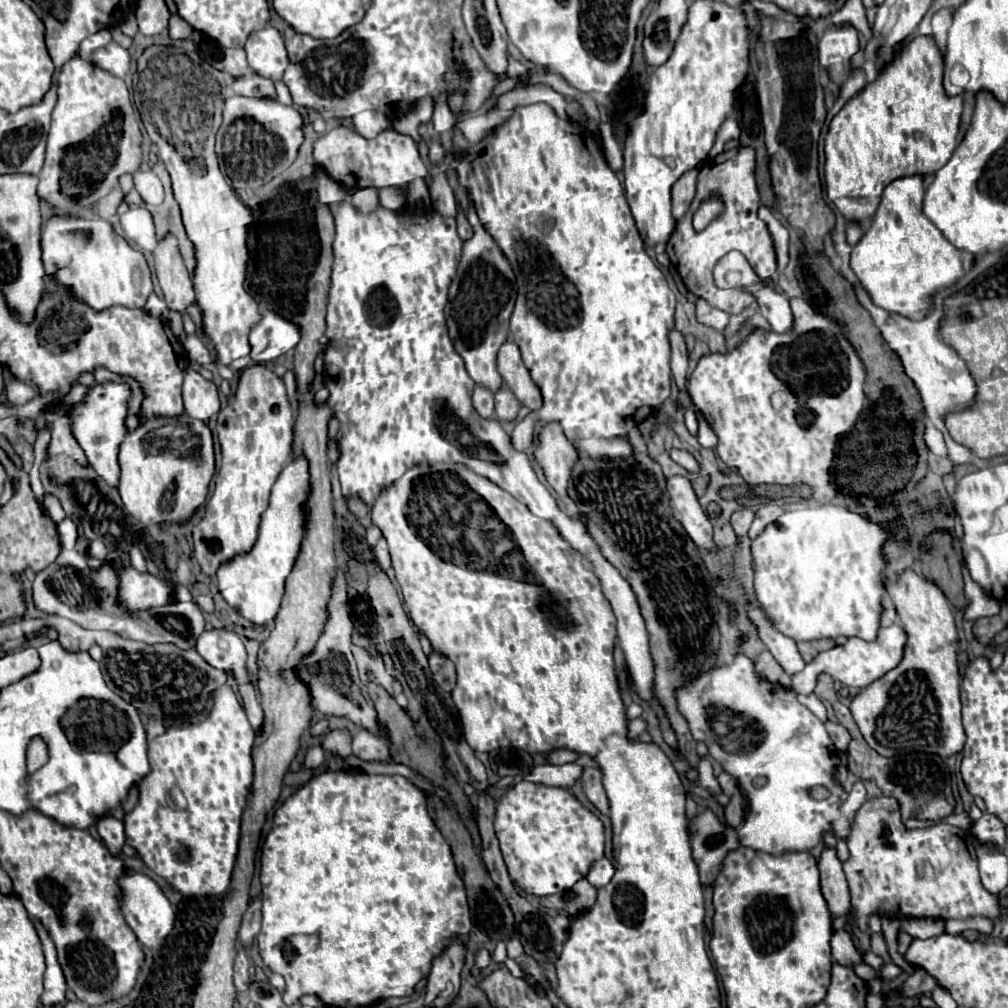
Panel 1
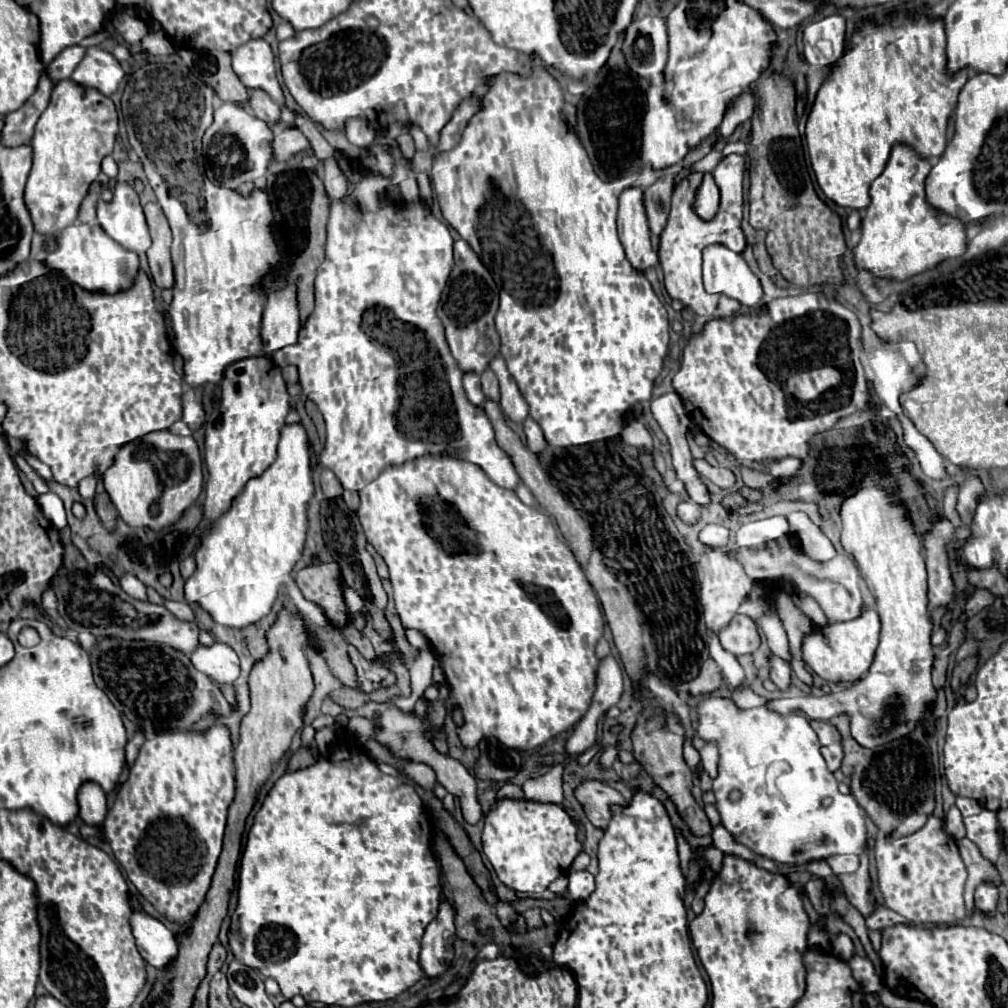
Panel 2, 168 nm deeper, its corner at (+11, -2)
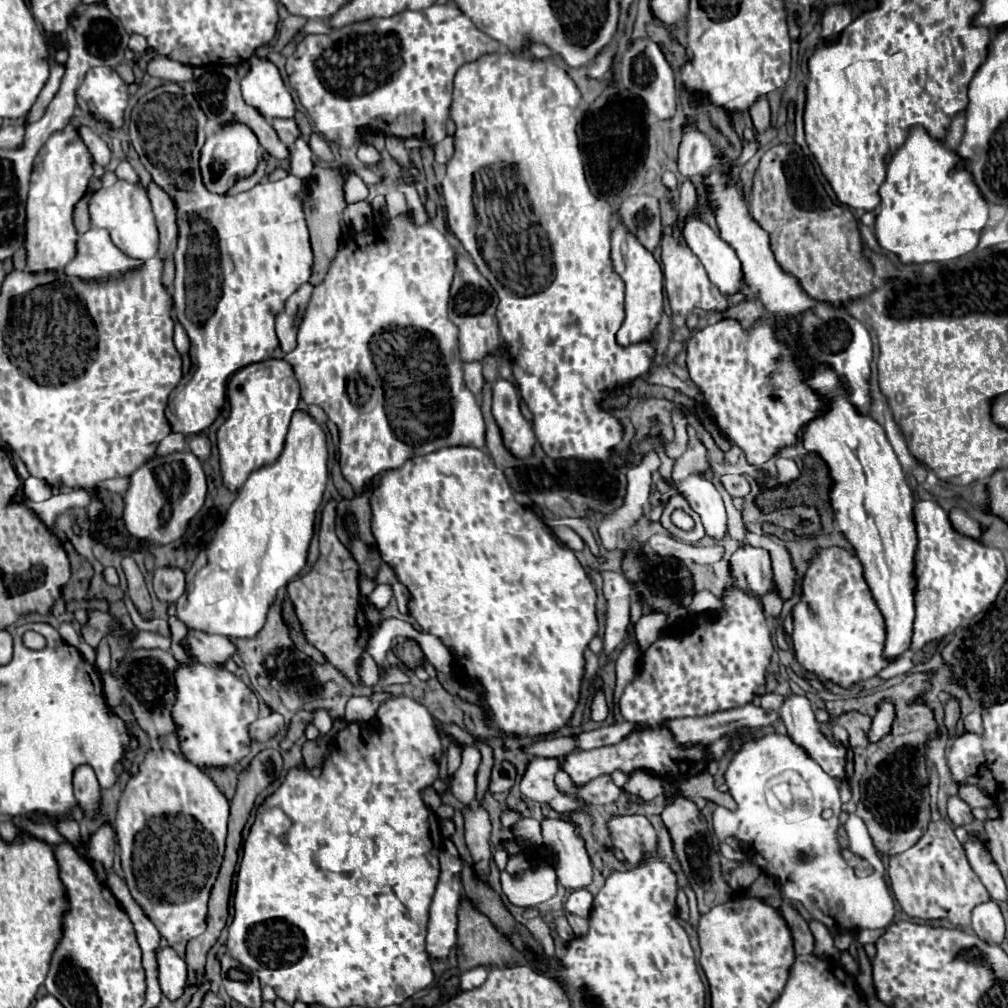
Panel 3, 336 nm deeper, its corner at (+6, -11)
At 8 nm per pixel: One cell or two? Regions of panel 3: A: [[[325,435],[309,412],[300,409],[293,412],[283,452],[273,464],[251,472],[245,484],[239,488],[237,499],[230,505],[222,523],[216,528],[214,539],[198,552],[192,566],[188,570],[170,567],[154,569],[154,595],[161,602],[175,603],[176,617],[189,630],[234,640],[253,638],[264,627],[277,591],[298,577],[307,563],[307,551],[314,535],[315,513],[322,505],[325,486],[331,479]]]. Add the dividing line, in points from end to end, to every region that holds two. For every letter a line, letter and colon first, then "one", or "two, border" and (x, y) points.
A: two, border (185, 570), (184, 590), (175, 603)

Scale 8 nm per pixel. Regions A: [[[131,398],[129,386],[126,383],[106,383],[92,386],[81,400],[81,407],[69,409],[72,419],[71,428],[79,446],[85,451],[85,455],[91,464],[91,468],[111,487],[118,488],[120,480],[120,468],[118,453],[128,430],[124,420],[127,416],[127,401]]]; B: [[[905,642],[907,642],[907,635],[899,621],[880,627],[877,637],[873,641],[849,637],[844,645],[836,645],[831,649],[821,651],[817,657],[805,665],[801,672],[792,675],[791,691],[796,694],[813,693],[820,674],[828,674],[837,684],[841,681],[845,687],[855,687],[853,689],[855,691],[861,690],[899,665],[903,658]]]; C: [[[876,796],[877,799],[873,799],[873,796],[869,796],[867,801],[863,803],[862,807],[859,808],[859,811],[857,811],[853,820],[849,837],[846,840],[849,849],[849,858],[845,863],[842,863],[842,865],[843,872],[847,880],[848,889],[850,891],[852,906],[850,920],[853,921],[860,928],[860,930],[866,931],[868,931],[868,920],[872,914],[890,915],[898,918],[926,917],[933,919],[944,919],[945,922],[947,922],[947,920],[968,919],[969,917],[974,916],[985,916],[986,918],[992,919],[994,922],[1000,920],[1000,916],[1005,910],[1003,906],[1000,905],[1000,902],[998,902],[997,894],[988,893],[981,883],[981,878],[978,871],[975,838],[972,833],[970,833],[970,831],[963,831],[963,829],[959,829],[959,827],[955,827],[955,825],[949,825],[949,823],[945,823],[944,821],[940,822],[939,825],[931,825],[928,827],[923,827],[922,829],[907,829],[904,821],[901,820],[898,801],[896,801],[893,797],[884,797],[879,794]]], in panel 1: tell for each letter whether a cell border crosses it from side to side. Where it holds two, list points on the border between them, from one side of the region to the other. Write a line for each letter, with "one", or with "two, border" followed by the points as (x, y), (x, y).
A: one
B: one
C: one

